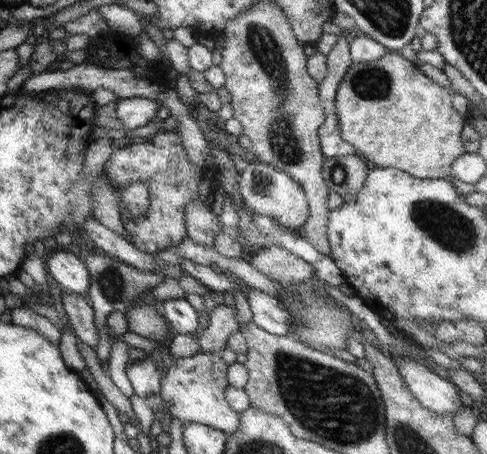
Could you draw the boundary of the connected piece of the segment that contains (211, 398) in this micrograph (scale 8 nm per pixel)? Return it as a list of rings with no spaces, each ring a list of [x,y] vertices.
[[[198,353],[184,358],[177,357],[176,364],[161,376],[160,397],[173,418],[184,424],[200,423],[232,434],[240,424],[239,414],[228,407],[225,392],[229,388],[228,364],[219,353]]]

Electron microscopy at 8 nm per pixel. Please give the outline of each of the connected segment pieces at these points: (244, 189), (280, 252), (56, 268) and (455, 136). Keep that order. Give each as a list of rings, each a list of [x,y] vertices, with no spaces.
[[[262,161],[250,163],[239,173],[239,194],[253,213],[265,214],[291,231],[304,226],[309,217],[309,204],[301,184],[294,178]]]
[[[276,245],[260,249],[249,258],[249,263],[256,270],[264,273],[270,280],[288,285],[302,282],[316,275],[313,266],[302,258]]]
[[[54,252],[45,262],[56,282],[70,293],[86,293],[89,287],[89,270],[80,257],[71,252]]]
[[[388,51],[372,62],[352,63],[338,85],[330,107],[340,122],[340,137],[355,148],[358,157],[370,160],[378,168],[392,167],[414,178],[450,179],[454,161],[465,153],[461,134],[466,124],[465,117],[452,107],[452,94],[450,89],[424,75],[417,64],[406,60],[399,52]]]

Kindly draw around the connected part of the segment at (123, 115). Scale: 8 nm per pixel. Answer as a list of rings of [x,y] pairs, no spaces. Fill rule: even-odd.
[[[144,97],[120,99],[116,107],[117,118],[124,129],[134,131],[157,119],[157,103],[156,100]]]

